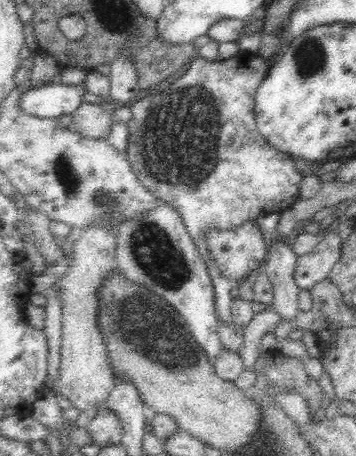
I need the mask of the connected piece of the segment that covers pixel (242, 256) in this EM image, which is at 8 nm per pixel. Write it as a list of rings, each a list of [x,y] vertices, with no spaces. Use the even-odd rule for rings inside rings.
[[[256,218],[237,226],[237,228],[231,228],[231,230],[207,228],[203,235],[205,235],[205,240],[203,240],[205,248],[211,255],[211,260],[219,265],[219,271],[221,271],[223,278],[231,279],[240,284],[251,270],[258,269],[258,272],[261,272],[261,266],[266,262],[268,237],[261,233]]]

